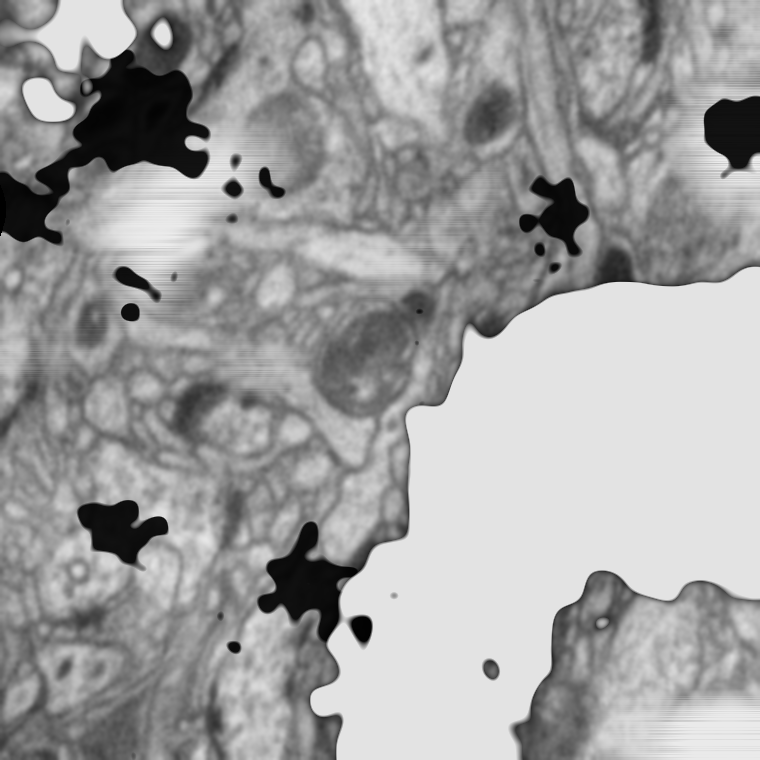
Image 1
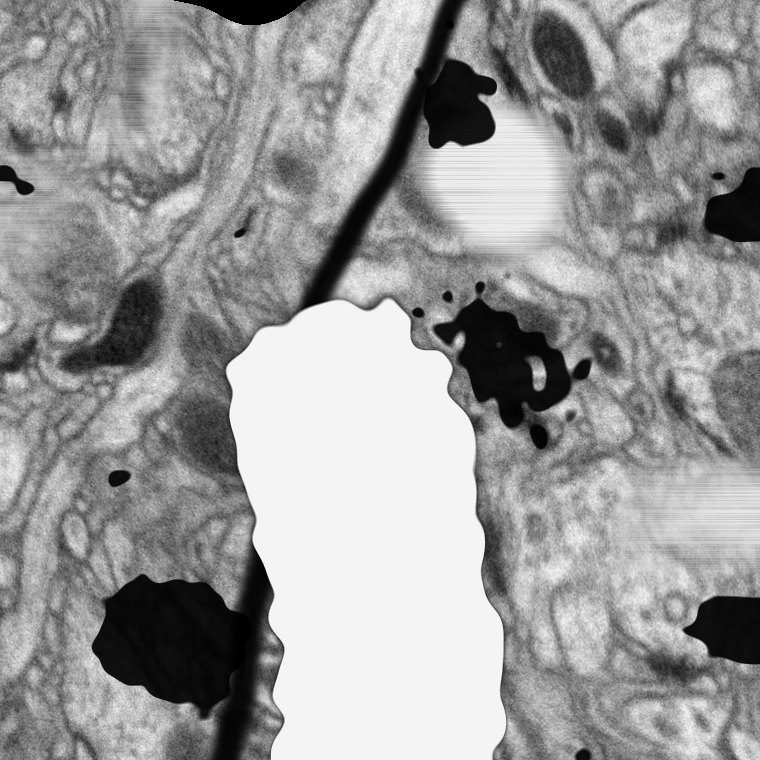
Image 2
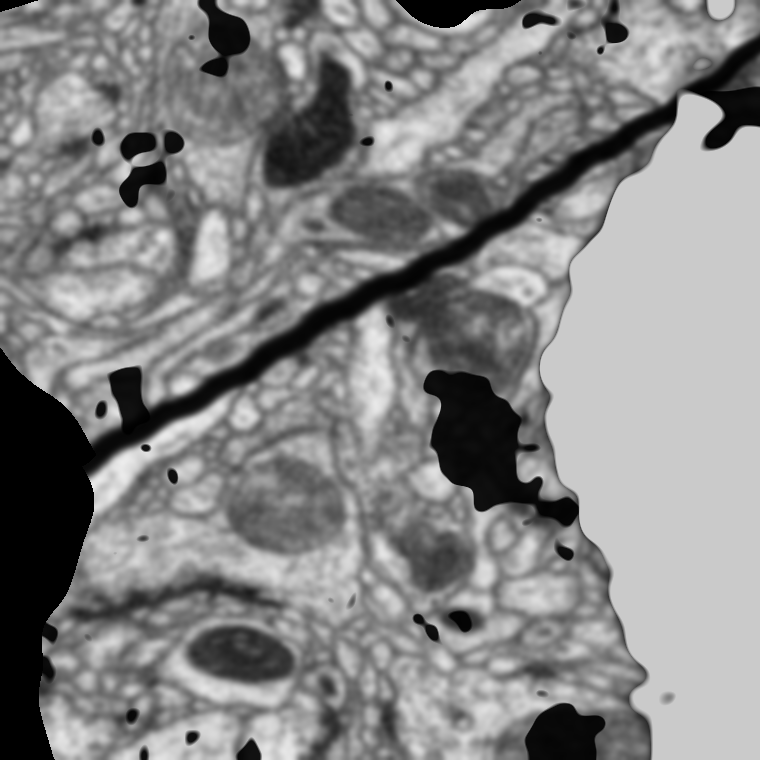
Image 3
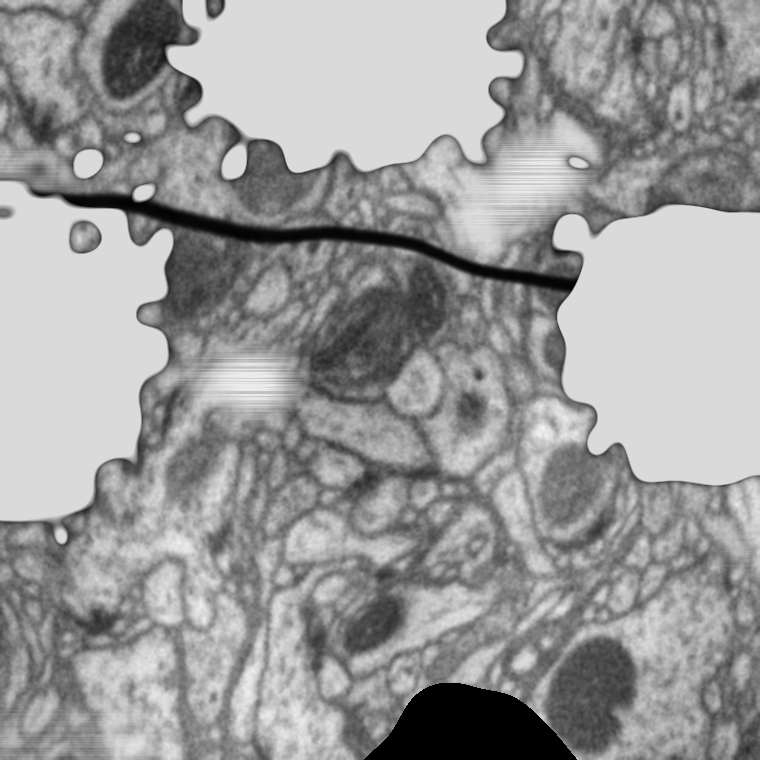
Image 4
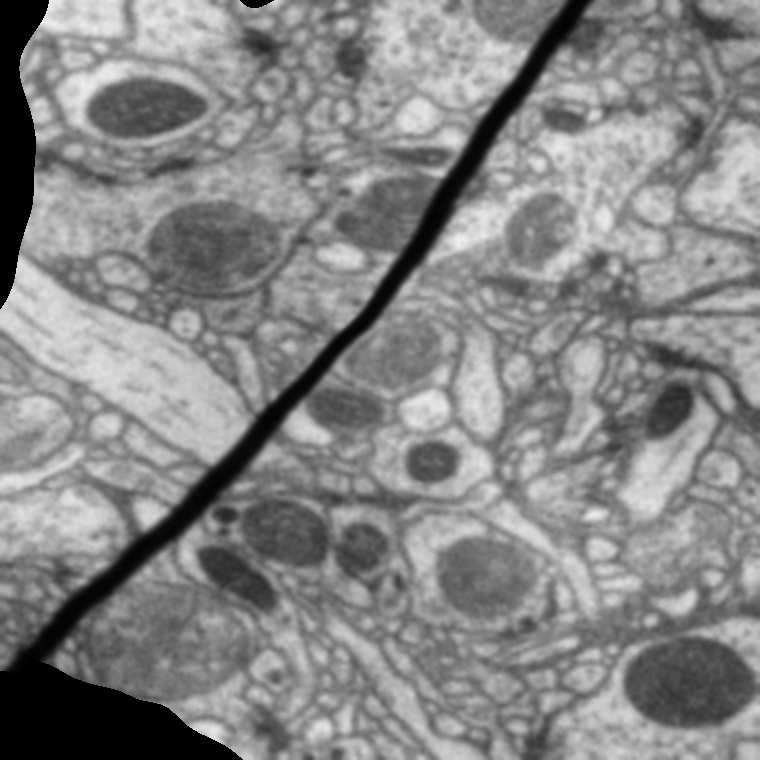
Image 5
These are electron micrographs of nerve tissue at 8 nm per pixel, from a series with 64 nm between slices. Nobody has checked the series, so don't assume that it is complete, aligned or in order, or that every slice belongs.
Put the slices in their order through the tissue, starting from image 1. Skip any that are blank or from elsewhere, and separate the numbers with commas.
1, 2, 3, 4, 5

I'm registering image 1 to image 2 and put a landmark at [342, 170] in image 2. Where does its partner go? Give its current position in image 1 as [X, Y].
[440, 119]

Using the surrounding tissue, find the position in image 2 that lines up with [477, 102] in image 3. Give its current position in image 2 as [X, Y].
[91, 471]

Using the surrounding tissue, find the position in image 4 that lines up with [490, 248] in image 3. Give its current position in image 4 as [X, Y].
[466, 366]

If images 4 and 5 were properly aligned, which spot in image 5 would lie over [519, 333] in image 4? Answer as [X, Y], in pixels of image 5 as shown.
[350, 497]

